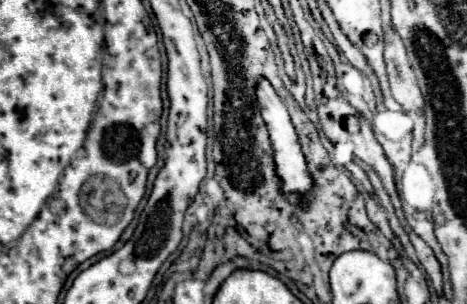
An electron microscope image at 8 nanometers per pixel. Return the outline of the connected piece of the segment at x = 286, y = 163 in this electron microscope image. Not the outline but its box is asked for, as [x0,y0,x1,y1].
[256,78,312,196]

